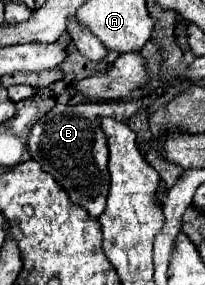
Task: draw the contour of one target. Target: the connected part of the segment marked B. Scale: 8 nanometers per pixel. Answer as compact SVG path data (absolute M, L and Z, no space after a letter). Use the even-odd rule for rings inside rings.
M155 92L145 98L145 100L135 100L135 102L119 102L119 104L91 104L91 102L81 102L81 104L55 104L41 120L37 120L29 132L27 146L29 154L33 160L39 160L41 168L51 174L63 190L69 194L71 202L85 208L89 218L97 220L107 202L109 194L109 170L107 170L107 144L105 144L105 134L101 132L99 118L101 116L111 116L117 120L127 120L131 118L139 106L151 104L155 100Z

